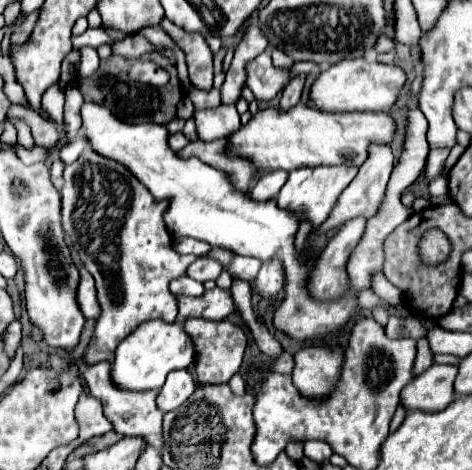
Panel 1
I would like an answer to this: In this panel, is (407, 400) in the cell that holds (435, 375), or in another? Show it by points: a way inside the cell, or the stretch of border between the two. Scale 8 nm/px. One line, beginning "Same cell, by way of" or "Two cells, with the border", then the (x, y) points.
Same cell, by way of (424, 390)

